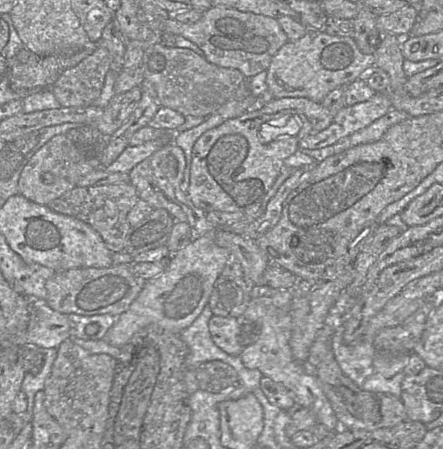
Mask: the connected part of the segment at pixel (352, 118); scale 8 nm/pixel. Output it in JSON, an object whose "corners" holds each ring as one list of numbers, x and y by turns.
{"corners":[[376,92,369,100,343,107,332,123,320,132,313,132,299,142,299,149,321,149,363,129,392,108,388,93]]}

